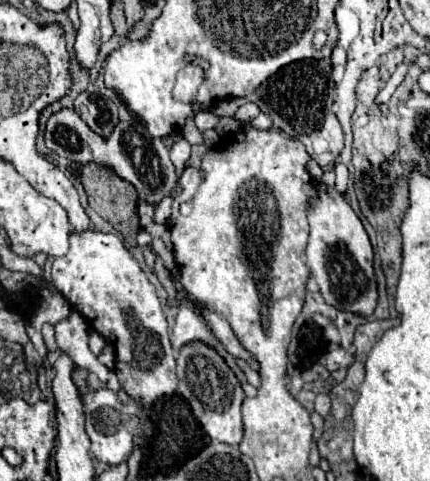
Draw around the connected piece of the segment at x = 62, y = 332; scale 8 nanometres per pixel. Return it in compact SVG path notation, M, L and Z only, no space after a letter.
M72 311L68 319L56 325L56 341L58 341L58 347L66 355L70 355L76 365L96 373L100 381L106 383L106 387L110 387L112 391L120 389L120 381L116 373L104 367L102 363L98 363L96 355L88 349L88 323L86 319L82 319L82 315L78 315L78 311Z

